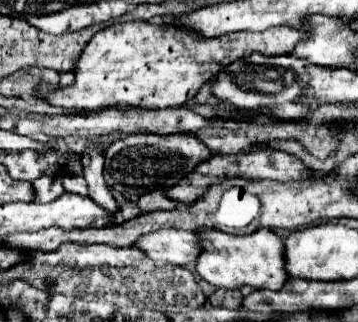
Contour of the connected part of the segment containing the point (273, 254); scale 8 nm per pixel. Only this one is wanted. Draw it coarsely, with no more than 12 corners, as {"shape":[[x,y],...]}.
{"shape":[[196,230],[196,272],[214,286],[278,290],[282,238]]}

